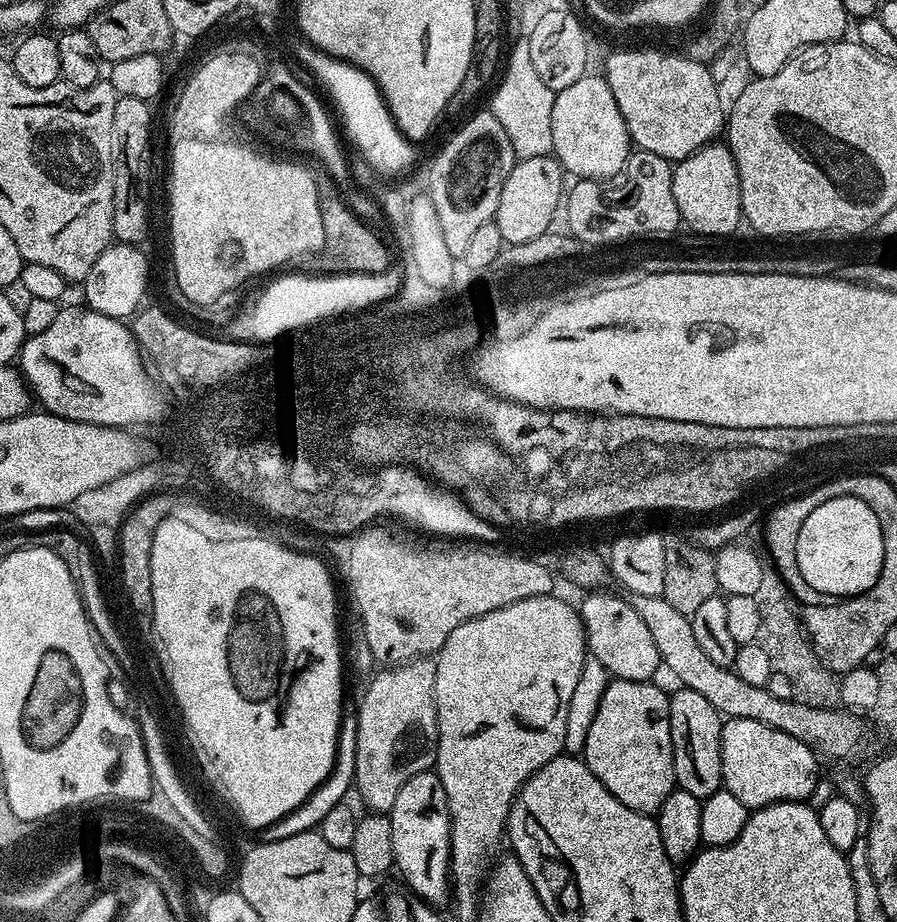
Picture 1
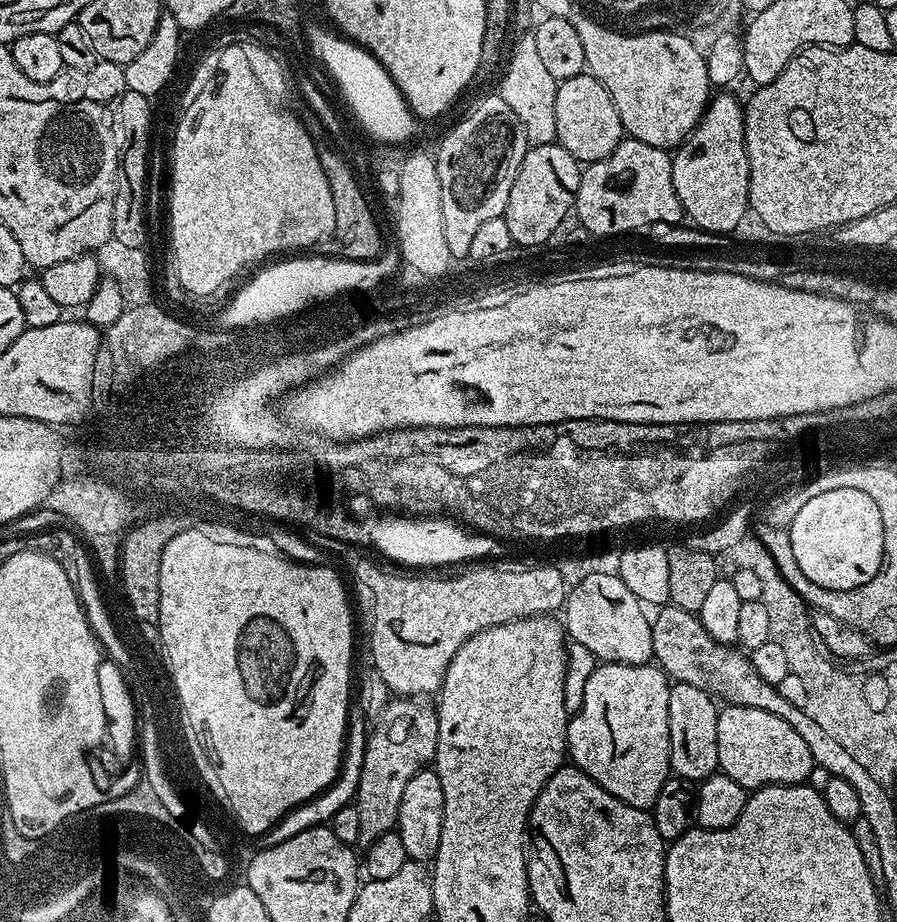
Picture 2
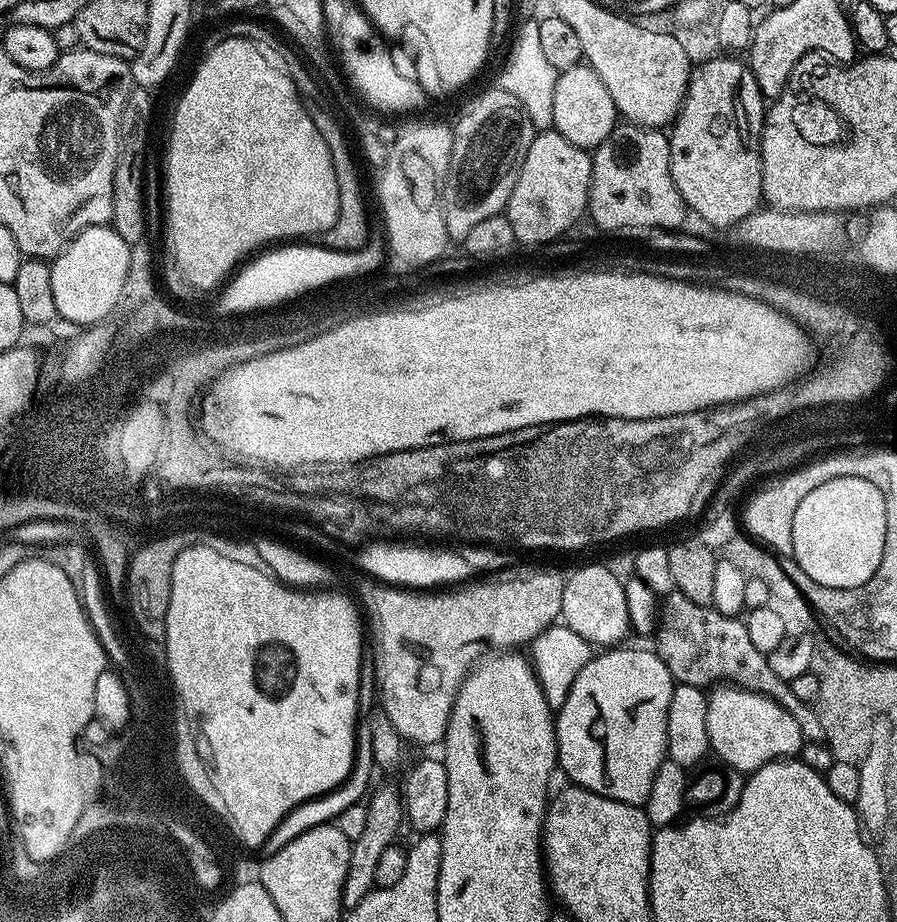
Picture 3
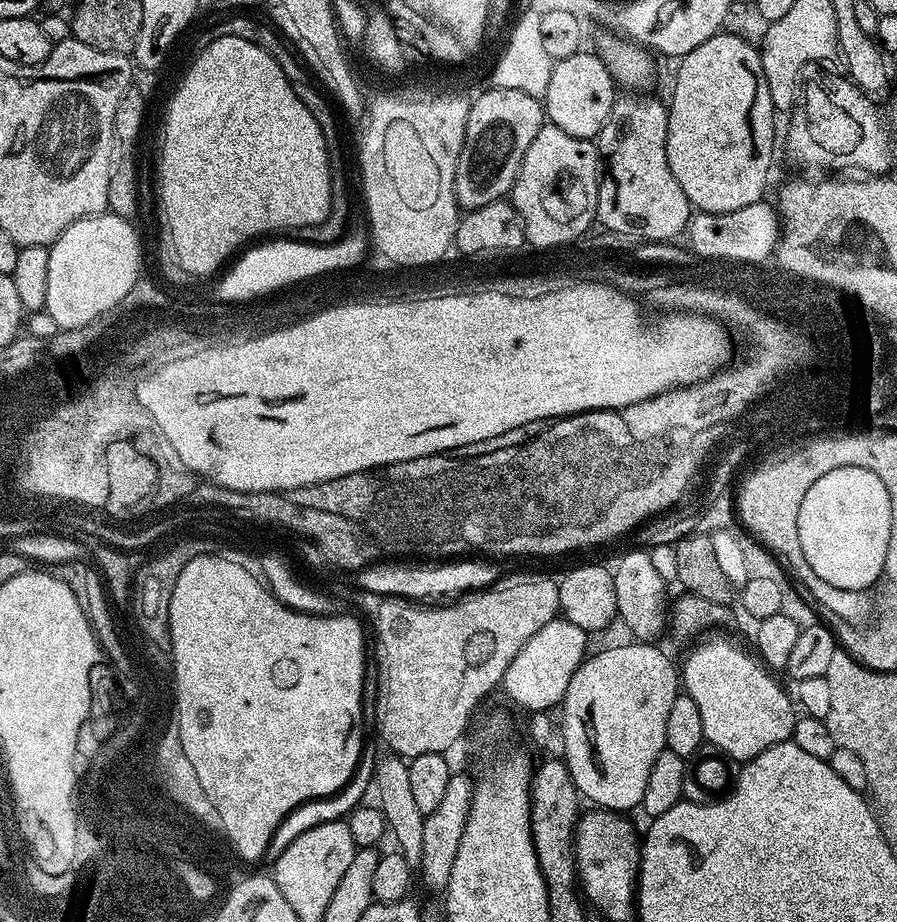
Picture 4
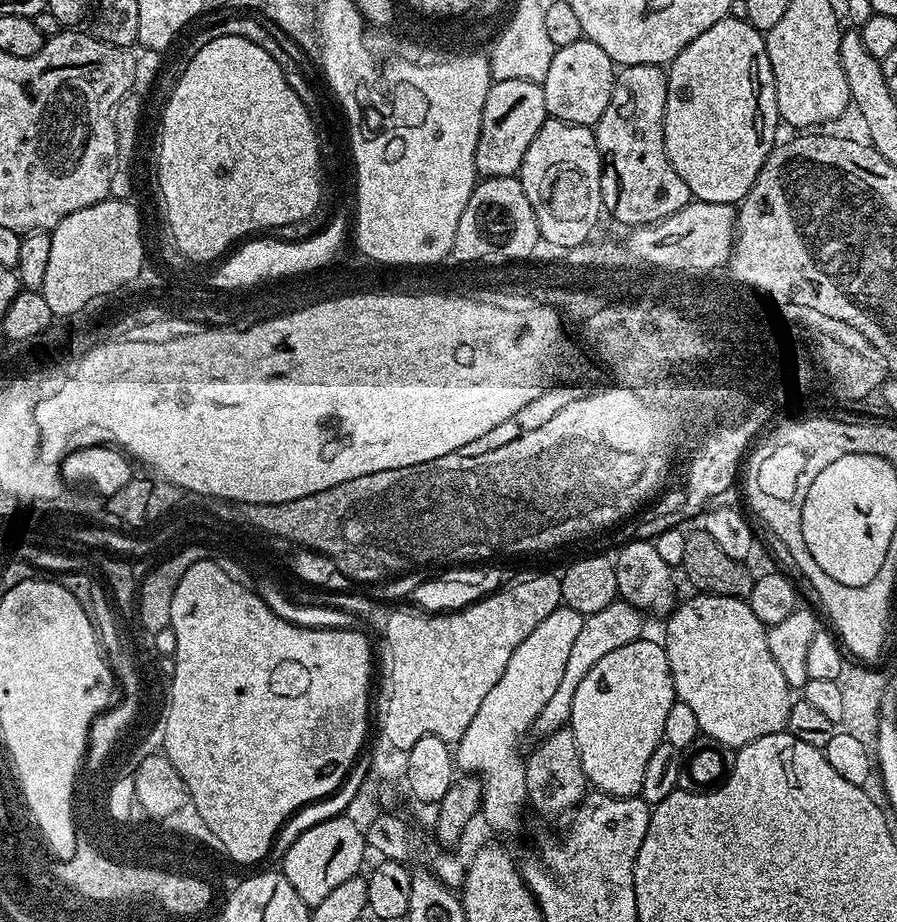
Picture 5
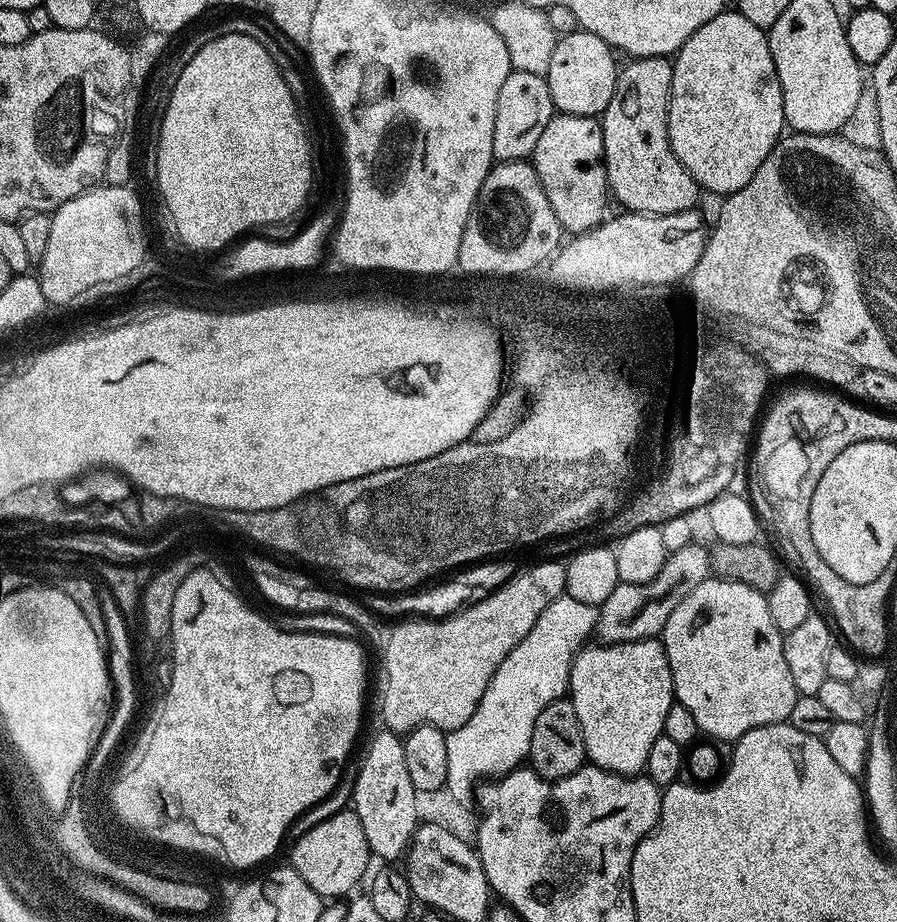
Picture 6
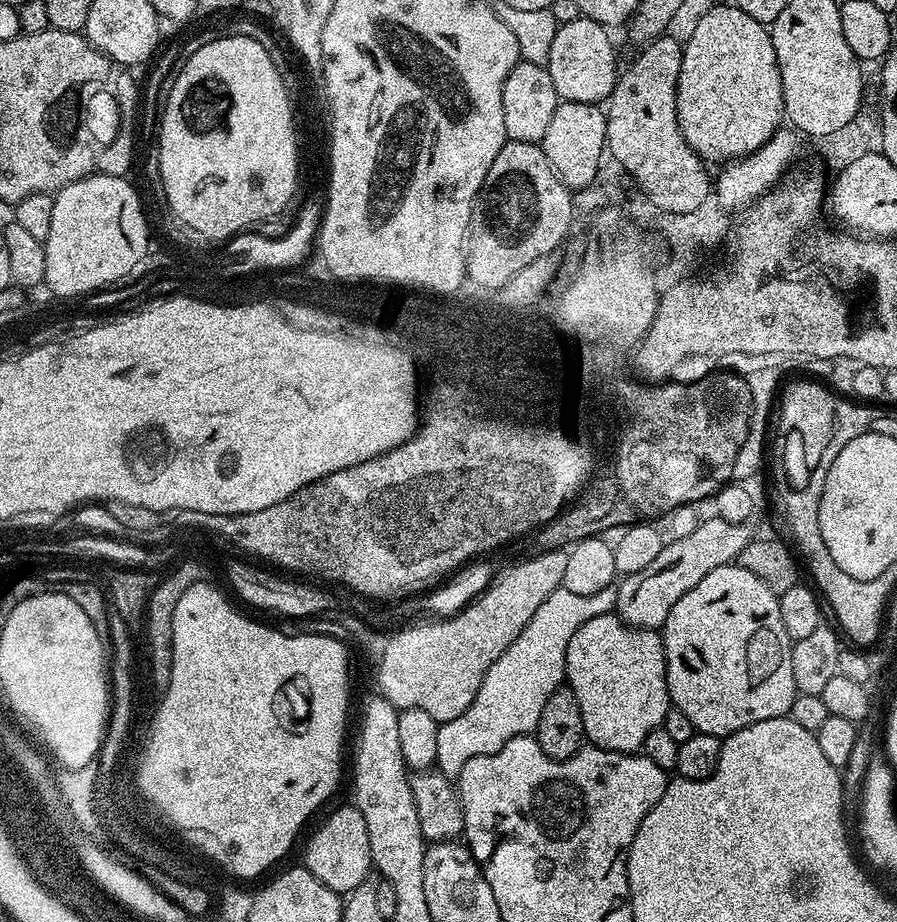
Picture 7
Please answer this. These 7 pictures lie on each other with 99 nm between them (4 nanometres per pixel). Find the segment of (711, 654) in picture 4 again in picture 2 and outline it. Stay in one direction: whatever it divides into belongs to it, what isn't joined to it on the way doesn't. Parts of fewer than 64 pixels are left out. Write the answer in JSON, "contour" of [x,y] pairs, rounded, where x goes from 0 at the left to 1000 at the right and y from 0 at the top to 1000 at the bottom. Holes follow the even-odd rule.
{"contour":[[[812,764],[802,769],[802,836],[835,857],[855,850],[894,850],[906,833],[903,812],[880,783],[855,770]]]}

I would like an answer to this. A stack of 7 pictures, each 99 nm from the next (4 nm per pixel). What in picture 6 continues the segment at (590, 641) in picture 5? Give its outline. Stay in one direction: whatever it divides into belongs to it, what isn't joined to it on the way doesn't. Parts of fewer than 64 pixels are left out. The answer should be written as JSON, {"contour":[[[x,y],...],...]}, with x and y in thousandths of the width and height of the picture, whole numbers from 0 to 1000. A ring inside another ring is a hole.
{"contour":[[[779,588],[761,592],[755,599],[744,600],[741,612],[727,630],[716,634],[691,632],[685,640],[685,644],[680,644],[680,649],[676,649],[676,653],[668,656],[669,665],[667,666],[663,689],[670,690],[668,693],[674,698],[692,698],[693,696],[725,694],[735,691],[742,679],[742,670],[747,670],[747,666],[751,666],[751,657],[756,657],[756,653],[760,653],[760,649],[765,649],[765,644],[769,644],[769,640],[774,640],[774,636],[790,628],[790,625],[792,599],[788,593],[784,594]]]}

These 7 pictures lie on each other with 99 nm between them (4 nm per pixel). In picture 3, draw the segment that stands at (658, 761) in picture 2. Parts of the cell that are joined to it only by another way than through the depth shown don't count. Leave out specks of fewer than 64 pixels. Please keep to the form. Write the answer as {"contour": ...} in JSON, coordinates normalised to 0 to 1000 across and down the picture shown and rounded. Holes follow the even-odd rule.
{"contour":[[[687,701],[681,705],[673,705],[670,709],[661,710],[658,718],[653,718],[653,722],[649,722],[649,727],[644,731],[644,735],[640,735],[640,744],[635,744],[635,753],[631,753],[631,761],[619,773],[620,783],[620,828],[623,836],[630,837],[634,842],[637,849],[643,855],[652,855],[662,861],[671,861],[681,868],[689,870],[698,870],[699,872],[717,873],[725,861],[725,852],[729,852],[729,839],[734,839],[734,831],[738,831],[738,826],[745,819],[745,771],[747,770],[747,757],[751,739],[747,731],[747,727],[738,718],[738,714],[732,711],[730,706],[721,707],[718,703],[696,703],[697,701]]]}

